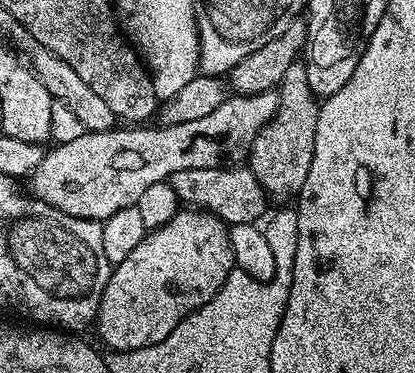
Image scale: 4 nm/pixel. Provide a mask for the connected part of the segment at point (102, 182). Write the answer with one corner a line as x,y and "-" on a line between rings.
276,90
255,93
254,95
230,94
228,99
215,109
215,113
207,113
203,117
195,117
195,121
170,123
168,125
121,125
109,131
85,130
83,137
75,137
75,141
57,143
54,151
45,151
45,160
28,176
28,190
36,199
47,201
55,209
80,219
96,219
109,221
119,209
136,207
139,197
151,189
151,185
164,183
175,173
183,173
183,169
203,169
204,167
227,167
237,165
248,156
255,137
277,113
281,100

